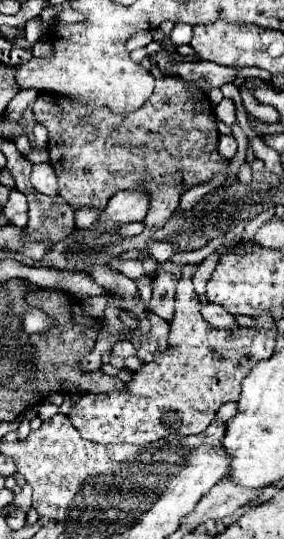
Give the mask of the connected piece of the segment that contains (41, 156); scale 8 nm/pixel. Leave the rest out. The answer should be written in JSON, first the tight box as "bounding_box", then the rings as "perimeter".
{"bounding_box":[25,148,49,164],"perimeter":[[[32,148],[31,151],[25,156],[33,164],[49,162],[49,152],[47,148],[37,149]]]}

